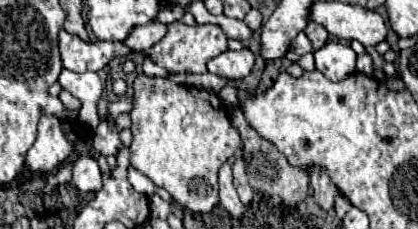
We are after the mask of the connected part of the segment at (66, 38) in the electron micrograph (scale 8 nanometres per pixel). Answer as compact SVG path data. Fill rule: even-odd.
M65 29L59 31L59 51L63 67L75 73L101 71L111 59L127 57L131 53L125 43L83 41L77 35L69 35Z

